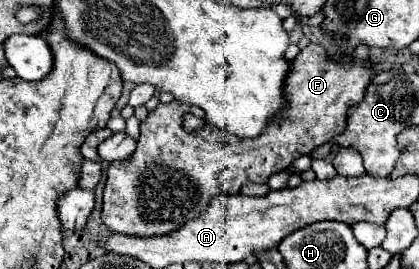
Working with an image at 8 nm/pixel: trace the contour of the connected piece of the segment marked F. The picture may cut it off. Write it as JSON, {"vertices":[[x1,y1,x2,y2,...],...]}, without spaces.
{"vertices":[[310,43,304,47,290,65,290,73,284,81,284,99,286,105,280,115,276,115,264,129,262,135,254,139,240,137,224,137,222,129,206,123,202,131,186,133,182,129,182,115,192,113,196,117,204,117,204,111,194,105,182,105,180,101,172,101,168,105,160,103,156,111,148,113,148,119,140,125,140,139,134,155,128,161,114,161,108,167,108,179,104,189,102,203,102,221,110,231,116,233,136,233,138,237,152,237,160,233,170,233,176,225,196,217,208,201,220,193,240,193,244,183,266,183,272,173,288,169,300,155,310,155,316,147,330,143,336,135,346,129,346,111,356,105,364,97,364,89,372,79,370,67,360,67,354,63,336,63,324,57,324,49,320,45]]}

